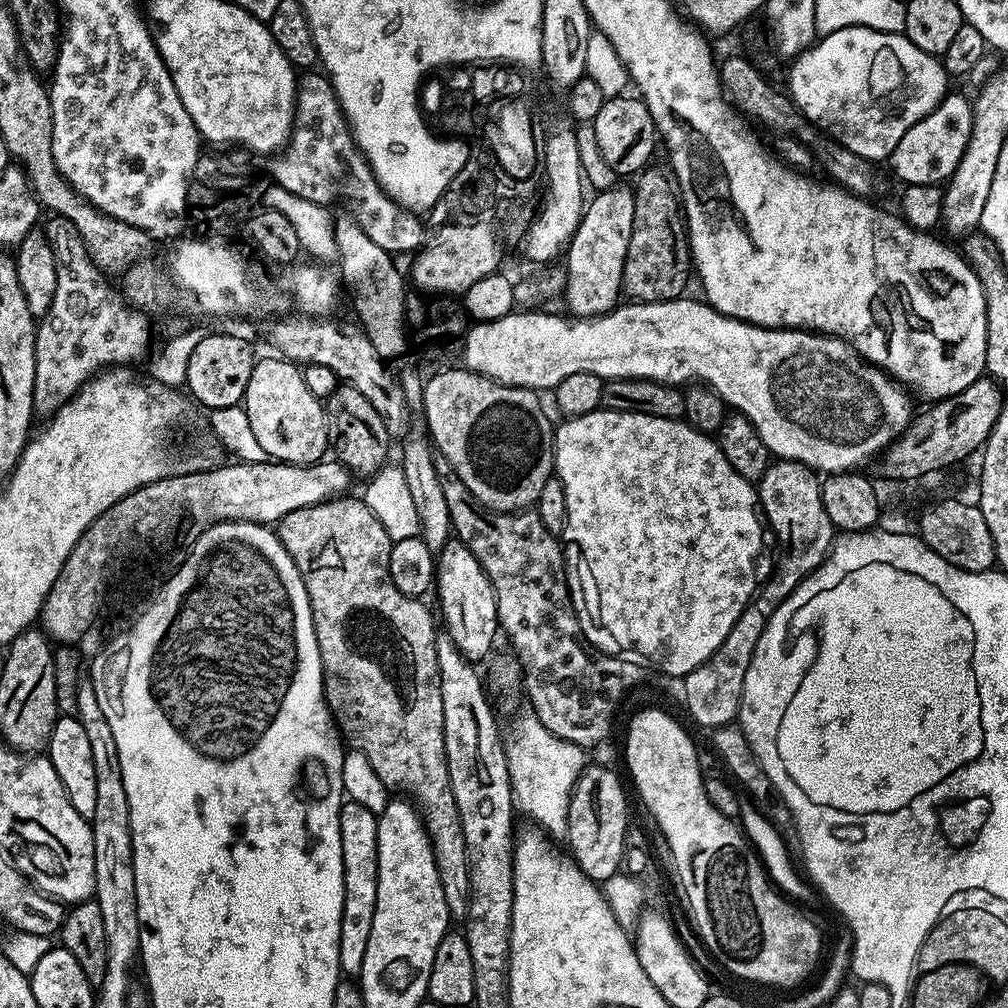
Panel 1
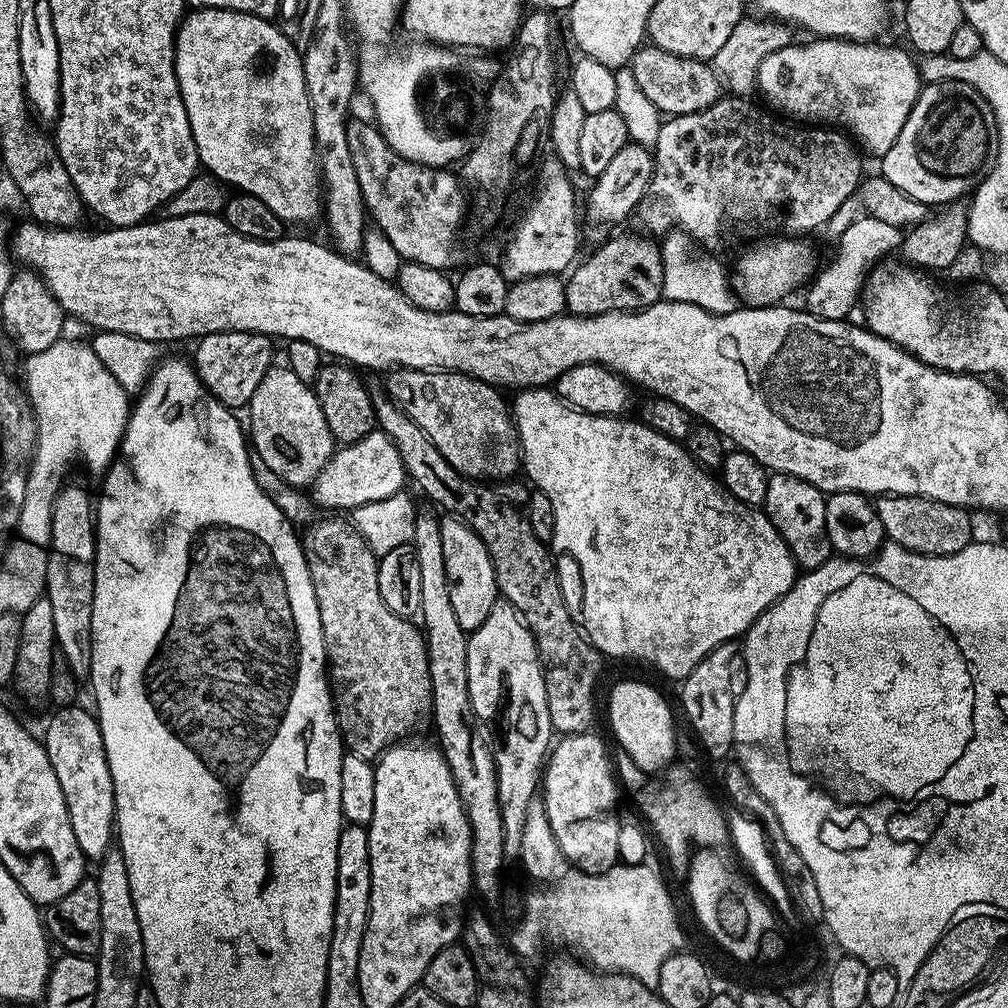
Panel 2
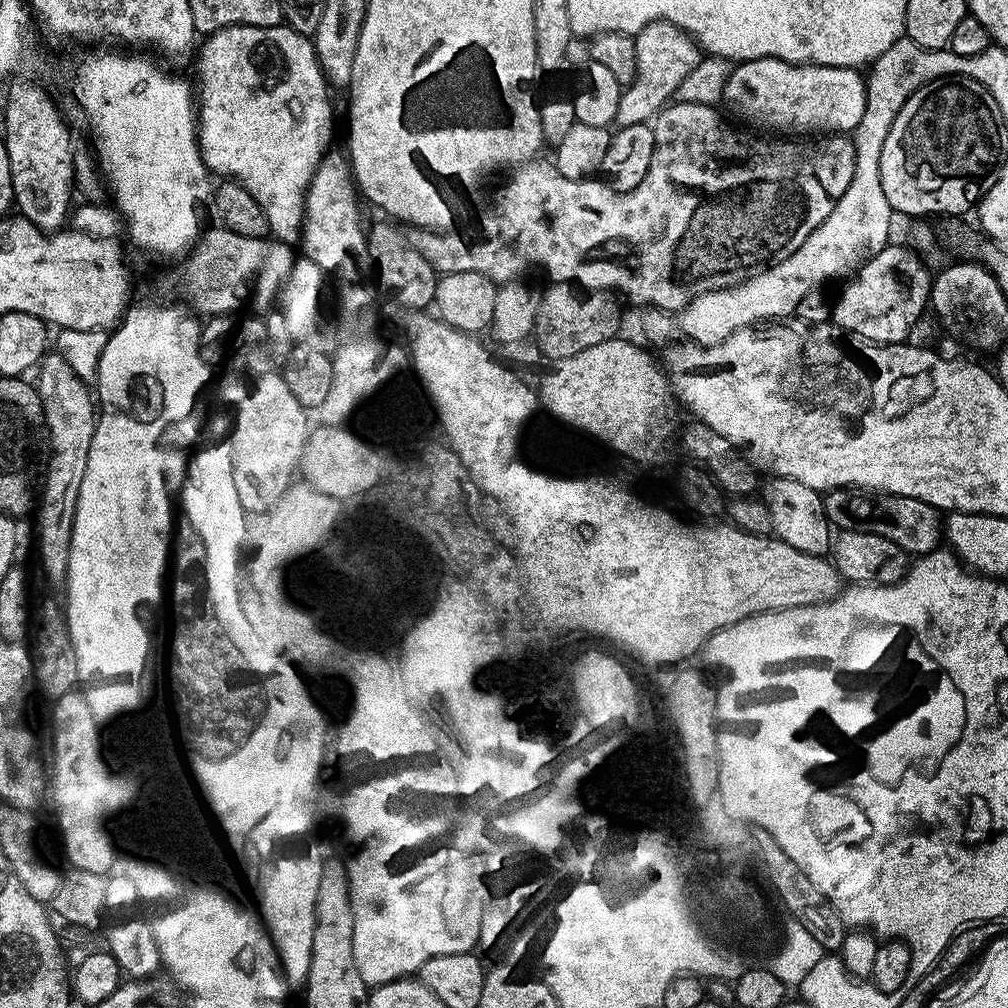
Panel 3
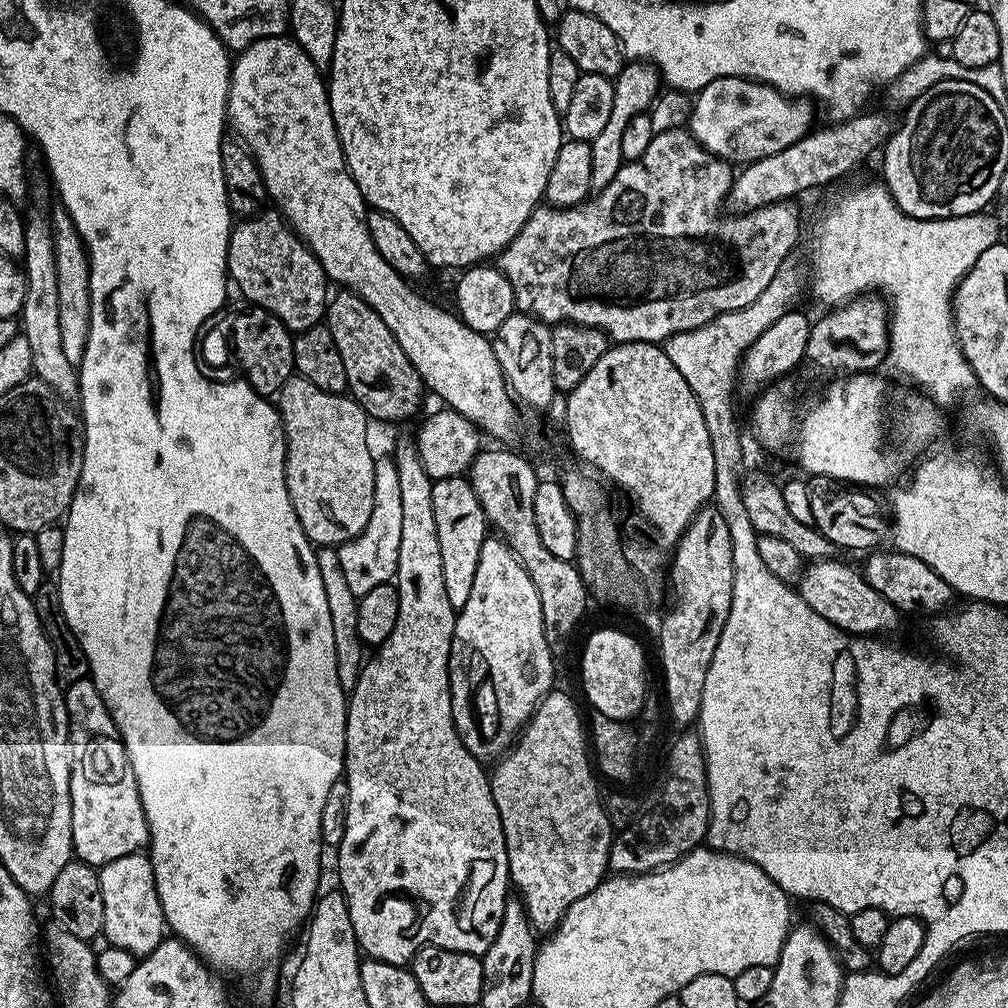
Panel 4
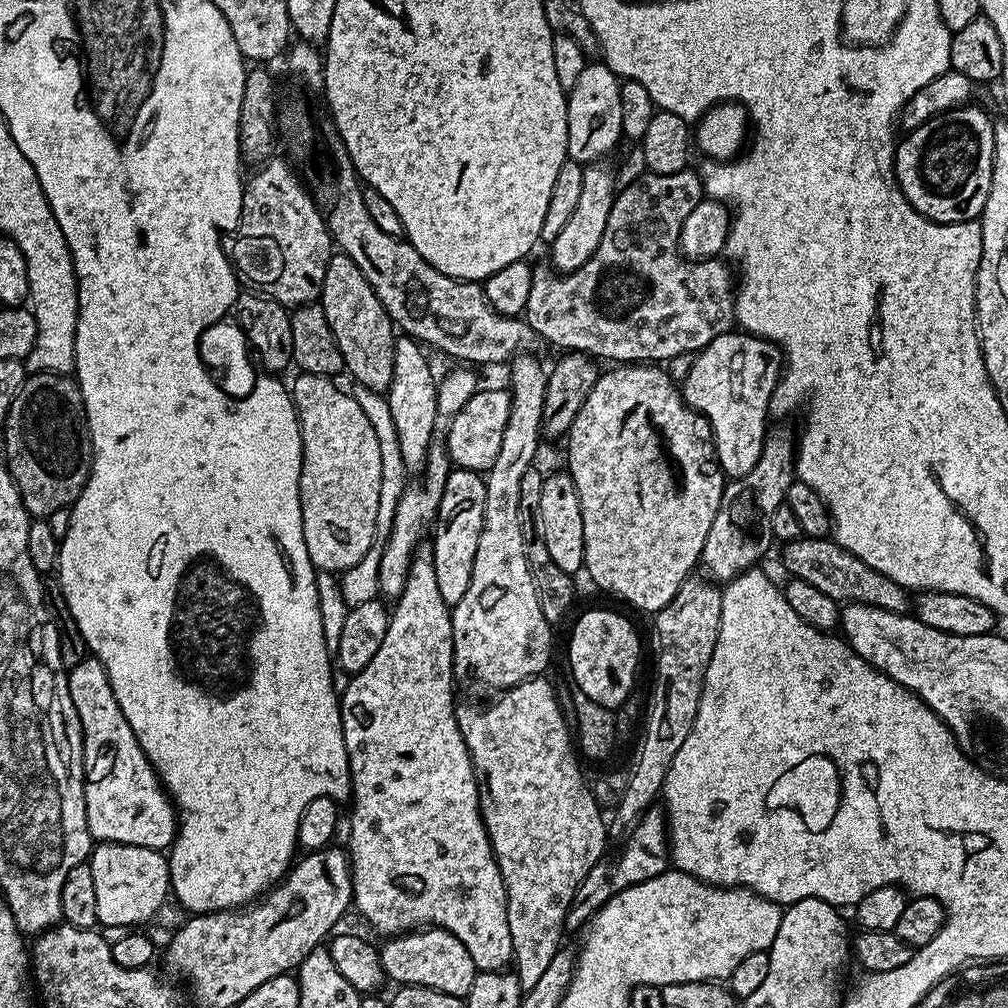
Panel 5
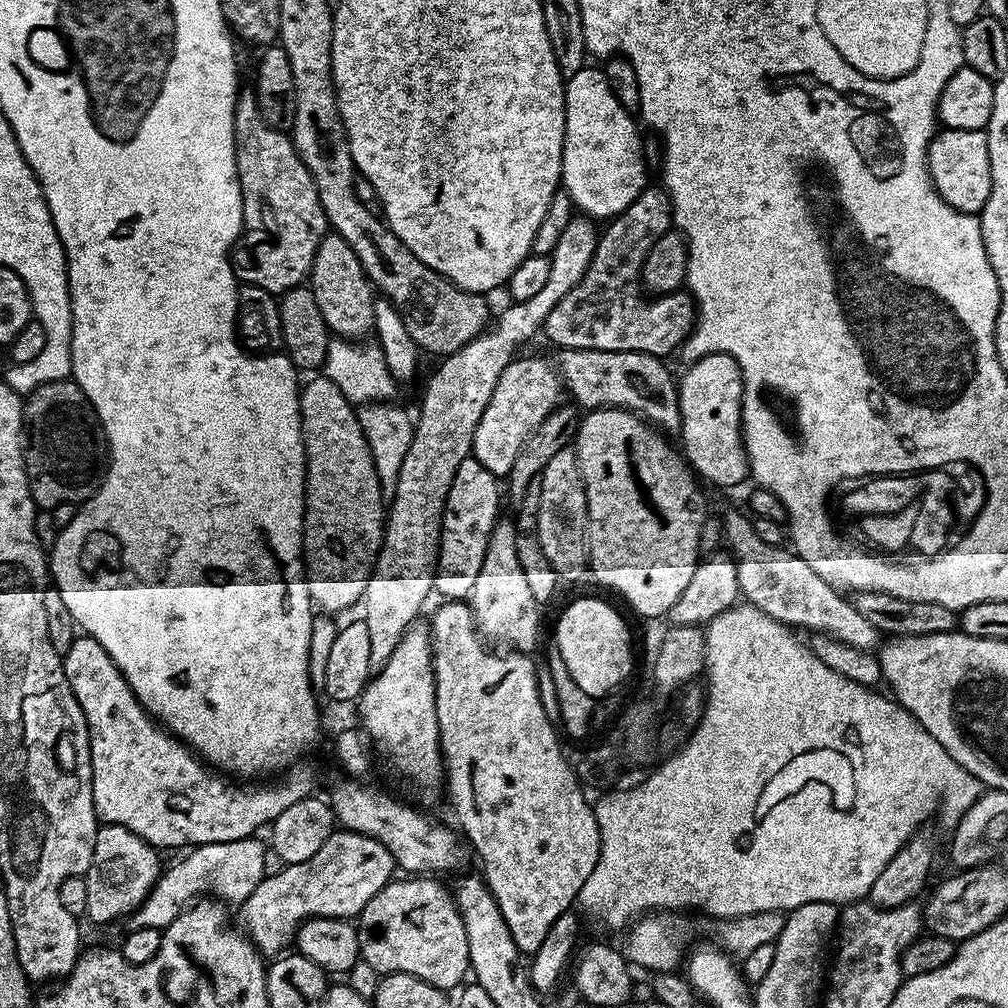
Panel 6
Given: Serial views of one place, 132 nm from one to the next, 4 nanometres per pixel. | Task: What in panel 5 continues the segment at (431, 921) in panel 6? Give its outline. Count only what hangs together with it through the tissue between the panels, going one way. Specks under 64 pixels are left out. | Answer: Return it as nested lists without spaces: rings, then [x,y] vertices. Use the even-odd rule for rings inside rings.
[[[429,926],[423,930],[406,932],[403,936],[385,939],[383,943],[378,948],[380,961],[385,977],[391,983],[393,980],[393,985],[413,984],[461,998],[467,997],[470,986],[474,986],[478,969],[474,966],[474,958],[470,958],[470,950],[466,950],[466,946],[462,946],[462,942],[458,942],[458,938],[444,928]]]

